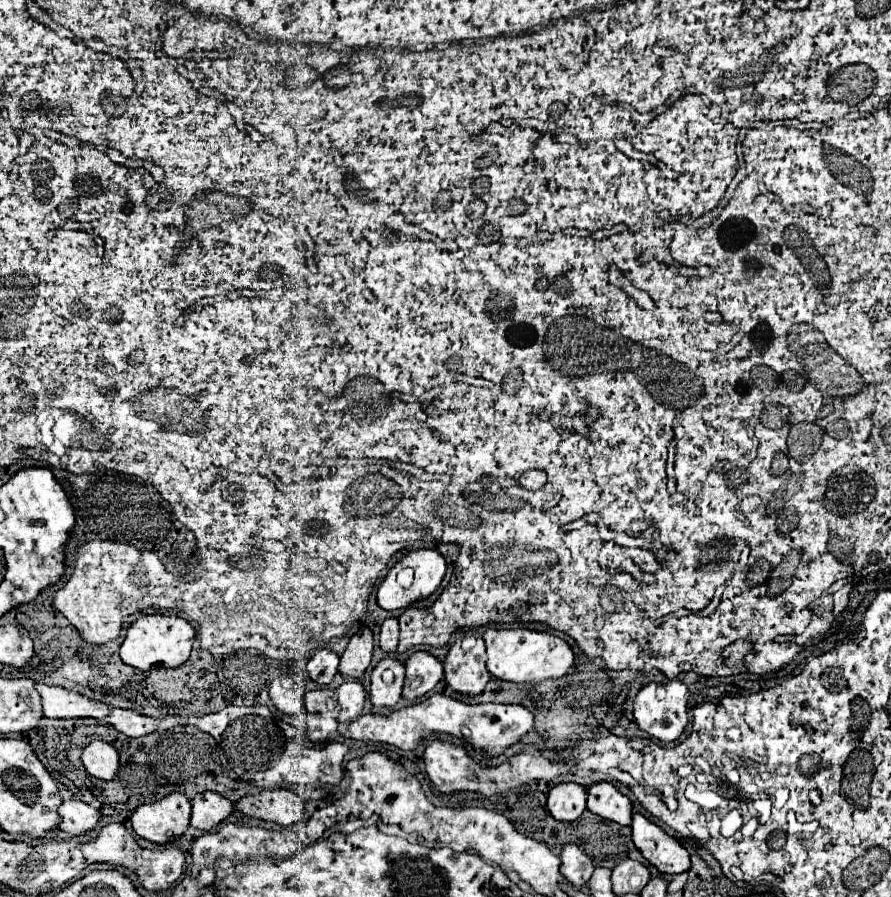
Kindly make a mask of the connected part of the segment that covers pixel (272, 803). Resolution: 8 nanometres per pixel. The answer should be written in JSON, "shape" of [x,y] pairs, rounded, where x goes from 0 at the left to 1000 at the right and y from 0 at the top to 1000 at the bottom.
{"shape":[[[309,878],[309,881],[293,881],[291,885],[270,890],[266,894],[266,903],[284,912],[302,914],[315,921],[327,921],[339,914],[342,895],[329,881]]]}

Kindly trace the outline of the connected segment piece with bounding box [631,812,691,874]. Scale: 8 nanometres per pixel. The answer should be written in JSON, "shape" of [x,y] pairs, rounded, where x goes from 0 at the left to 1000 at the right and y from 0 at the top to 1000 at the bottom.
{"shape":[[[710,907],[708,925],[713,943],[724,954],[724,959],[728,959],[728,963],[733,963],[740,972],[762,974],[773,970],[773,950],[762,941],[760,934],[746,930],[737,919],[728,916],[722,907]]]}

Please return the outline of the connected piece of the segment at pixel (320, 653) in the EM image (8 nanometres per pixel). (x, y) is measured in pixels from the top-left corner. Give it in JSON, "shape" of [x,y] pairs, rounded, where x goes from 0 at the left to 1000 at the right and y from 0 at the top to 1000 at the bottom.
{"shape":[[[360,722],[347,734],[345,749],[351,760],[369,763],[378,751],[378,742],[380,742],[380,731],[367,722]]]}

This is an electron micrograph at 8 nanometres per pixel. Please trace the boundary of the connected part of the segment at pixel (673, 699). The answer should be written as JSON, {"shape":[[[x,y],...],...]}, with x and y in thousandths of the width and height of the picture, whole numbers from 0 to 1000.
{"shape":[[[751,758],[746,763],[728,760],[713,776],[713,785],[710,785],[713,805],[731,823],[737,823],[740,827],[755,827],[767,818],[767,814],[769,814],[769,809],[773,805],[771,803],[771,778],[773,778],[771,765],[764,758]]]}

